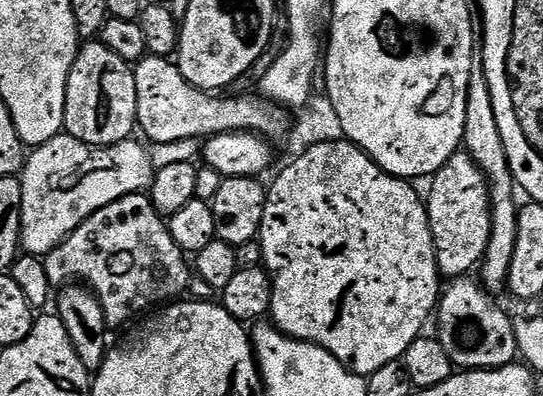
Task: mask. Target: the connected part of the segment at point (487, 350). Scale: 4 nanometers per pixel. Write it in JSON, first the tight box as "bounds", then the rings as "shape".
{"bounds":[437,278,519,370],"shape":[[[455,278],[450,281],[451,284],[442,289],[437,305],[437,320],[439,316],[439,332],[437,331],[437,339],[441,342],[441,346],[445,346],[445,354],[449,354],[452,365],[459,370],[482,370],[484,368],[503,368],[506,364],[516,363],[519,356],[517,338],[515,337],[515,320],[512,317],[507,317],[507,312],[498,304],[496,297],[492,293],[486,291],[478,279],[475,278]]]}

